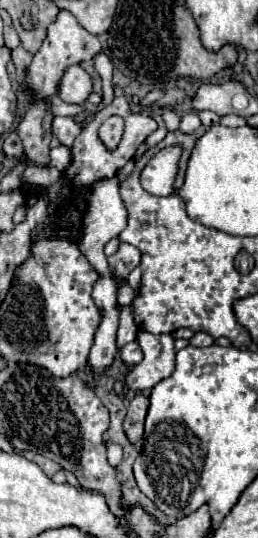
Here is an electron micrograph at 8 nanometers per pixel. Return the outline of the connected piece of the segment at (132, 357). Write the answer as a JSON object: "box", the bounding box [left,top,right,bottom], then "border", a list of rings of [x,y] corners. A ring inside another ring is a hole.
{"box":[120,341,142,365],"border":[[[132,341],[132,343],[124,345],[124,347],[120,349],[120,353],[122,353],[122,361],[124,361],[126,365],[136,365],[136,363],[142,361],[142,349],[140,349],[138,341]]]}

